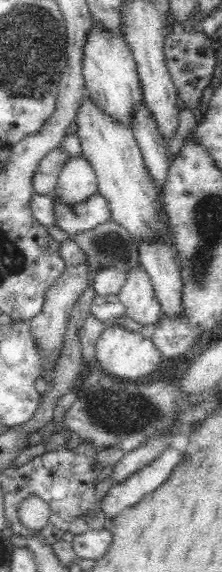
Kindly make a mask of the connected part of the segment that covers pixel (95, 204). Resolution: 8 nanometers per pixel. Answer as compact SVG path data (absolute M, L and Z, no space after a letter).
M99 191L90 195L90 198L84 198L73 204L64 202L55 192L50 195L53 199L54 225L64 231L70 239L78 233L84 233L101 223L110 221L111 211L107 199Z

